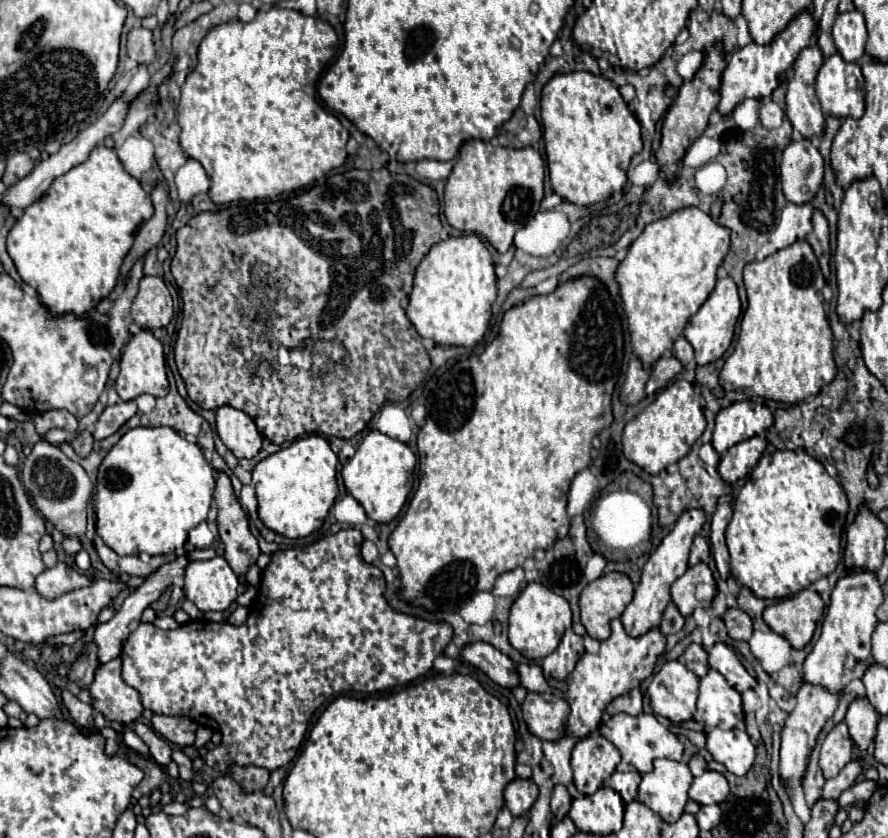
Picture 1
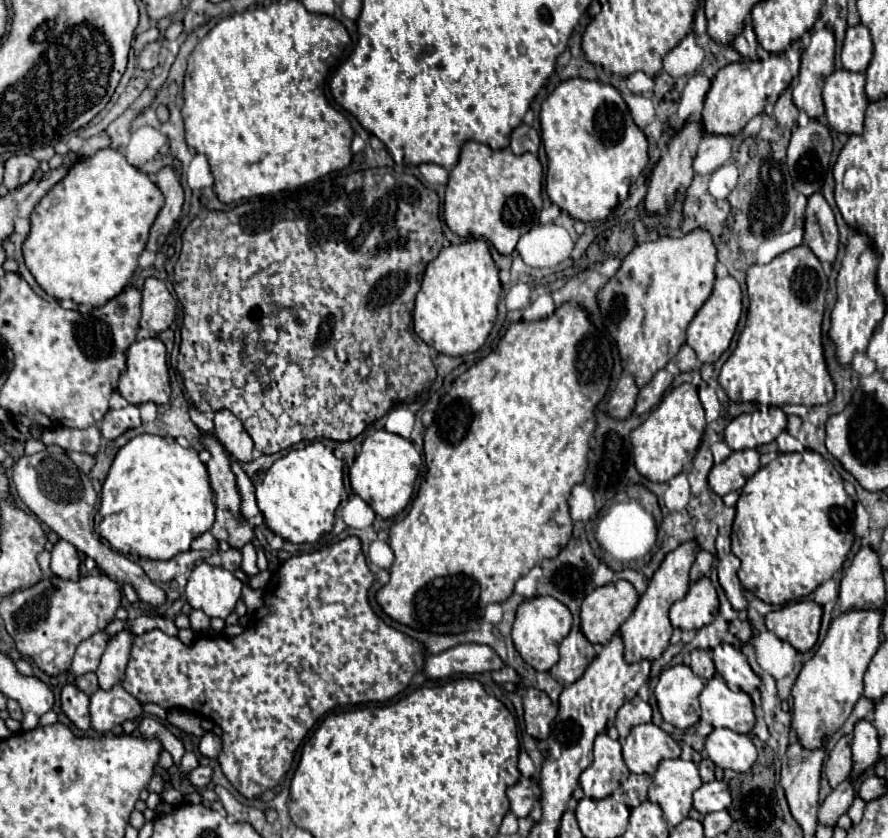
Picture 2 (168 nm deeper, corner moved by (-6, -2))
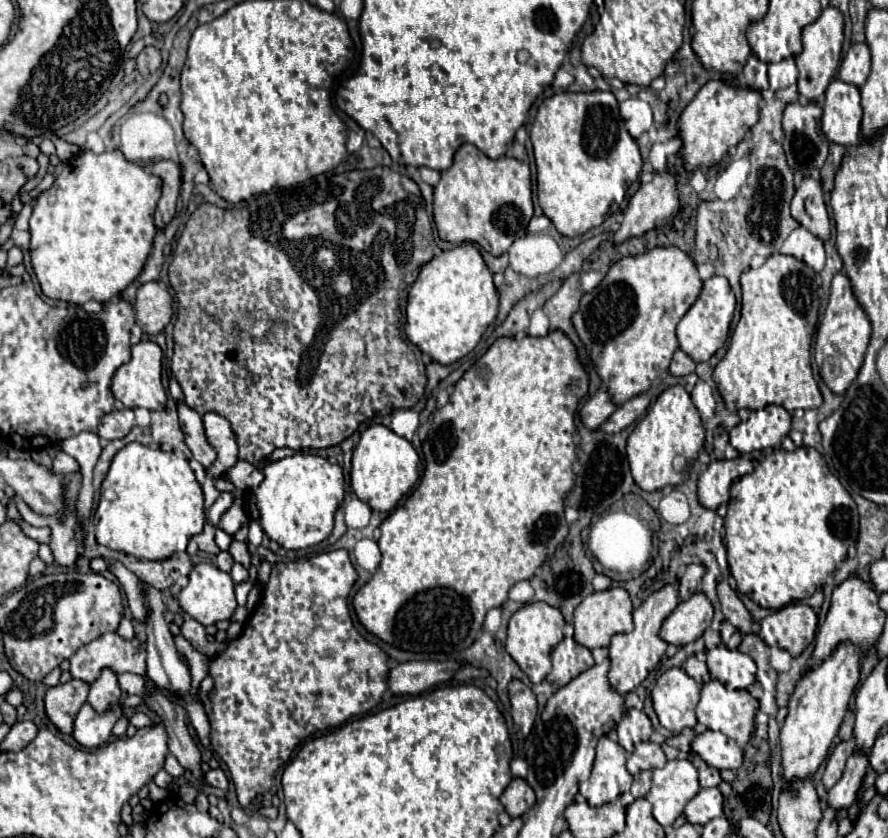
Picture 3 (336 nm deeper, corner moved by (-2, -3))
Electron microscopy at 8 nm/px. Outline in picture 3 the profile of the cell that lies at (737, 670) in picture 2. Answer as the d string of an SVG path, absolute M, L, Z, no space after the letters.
M716 646L706 652L706 664L712 678L720 680L728 690L748 688L756 680L756 664L740 650Z

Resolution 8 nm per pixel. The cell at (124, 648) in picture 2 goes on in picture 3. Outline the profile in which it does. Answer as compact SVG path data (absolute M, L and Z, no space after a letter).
M102 670L100 678L90 686L90 696L88 696L88 704L104 714L108 710L112 710L114 704L120 704L122 702L122 690L118 686L118 680L116 680L116 674L112 670Z

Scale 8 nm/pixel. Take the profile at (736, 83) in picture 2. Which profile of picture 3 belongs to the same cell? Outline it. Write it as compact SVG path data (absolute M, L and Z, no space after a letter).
M710 80L704 84L676 122L678 138L682 140L680 156L686 172L720 164L728 148L744 140L744 134L758 122L758 104L760 92L748 92L748 88L732 88L722 80Z

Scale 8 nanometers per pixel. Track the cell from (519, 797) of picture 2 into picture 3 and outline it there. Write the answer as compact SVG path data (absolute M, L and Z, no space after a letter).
M512 778L508 788L504 790L504 794L500 796L500 802L504 804L510 818L518 818L528 808L532 808L532 804L536 802L536 796L524 778Z

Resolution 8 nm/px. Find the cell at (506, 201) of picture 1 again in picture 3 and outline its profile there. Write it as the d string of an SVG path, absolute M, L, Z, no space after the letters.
M472 144L458 148L454 164L440 172L440 182L434 186L434 222L438 236L454 244L478 244L492 256L504 254L516 238L526 234L532 212L528 164L510 156L490 160Z

